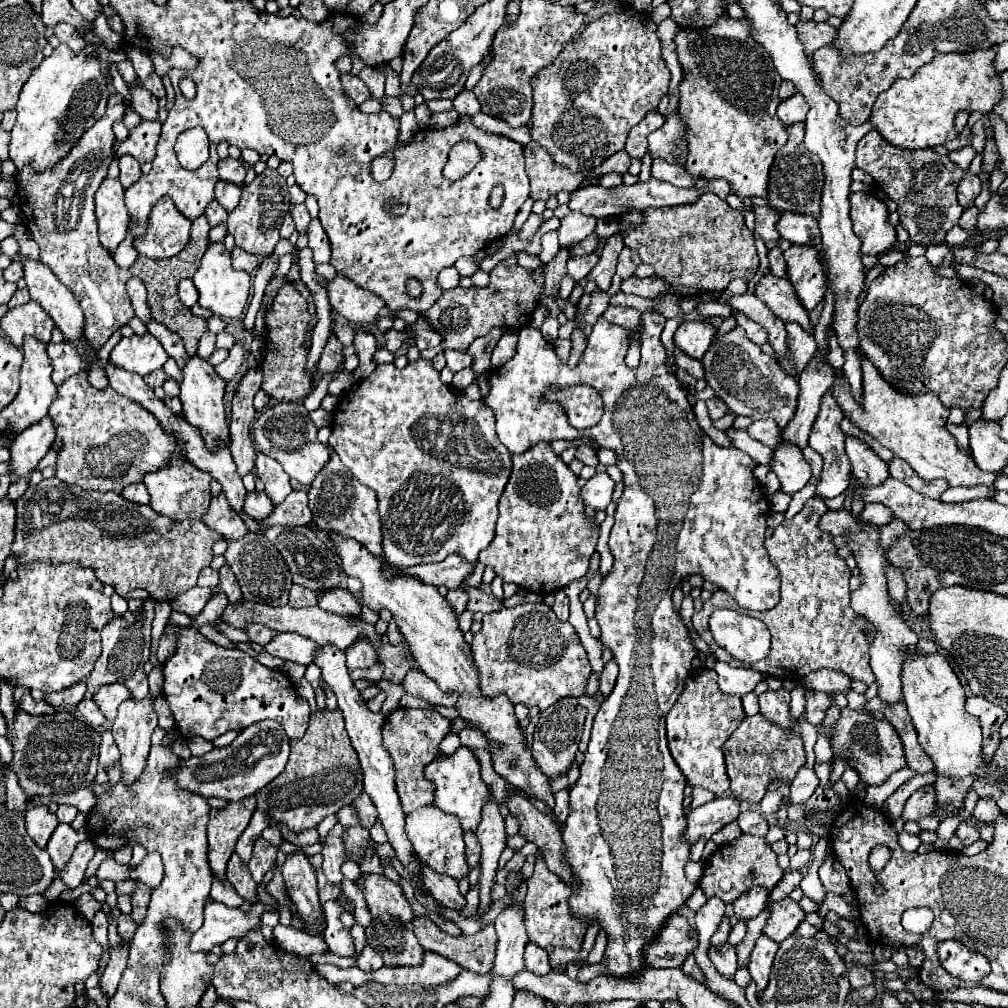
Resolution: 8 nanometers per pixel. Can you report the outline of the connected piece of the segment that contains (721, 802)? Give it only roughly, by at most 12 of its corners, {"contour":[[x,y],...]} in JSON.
{"contour":[[734,797],[714,801],[686,813],[686,843],[710,841],[734,821],[740,803]]}

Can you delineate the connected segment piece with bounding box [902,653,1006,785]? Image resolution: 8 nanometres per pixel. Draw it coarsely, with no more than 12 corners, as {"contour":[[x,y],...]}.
{"contour":[[916,653],[902,691],[936,775],[996,785],[978,719],[940,653]]}

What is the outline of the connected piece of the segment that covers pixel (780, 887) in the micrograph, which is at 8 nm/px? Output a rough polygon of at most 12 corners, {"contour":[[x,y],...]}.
{"contour":[[786,871],[768,895],[770,903],[788,897],[802,881],[800,871]]}

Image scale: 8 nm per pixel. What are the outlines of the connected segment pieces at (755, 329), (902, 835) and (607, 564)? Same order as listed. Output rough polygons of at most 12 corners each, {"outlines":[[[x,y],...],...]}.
{"outlines":[[[740,311],[734,313],[738,327],[756,345],[766,343],[766,331]],[[905,830],[898,834],[900,846],[908,852],[914,852],[921,845],[916,834]],[[598,545],[600,573],[606,577],[612,569],[614,557],[608,545]]]}

